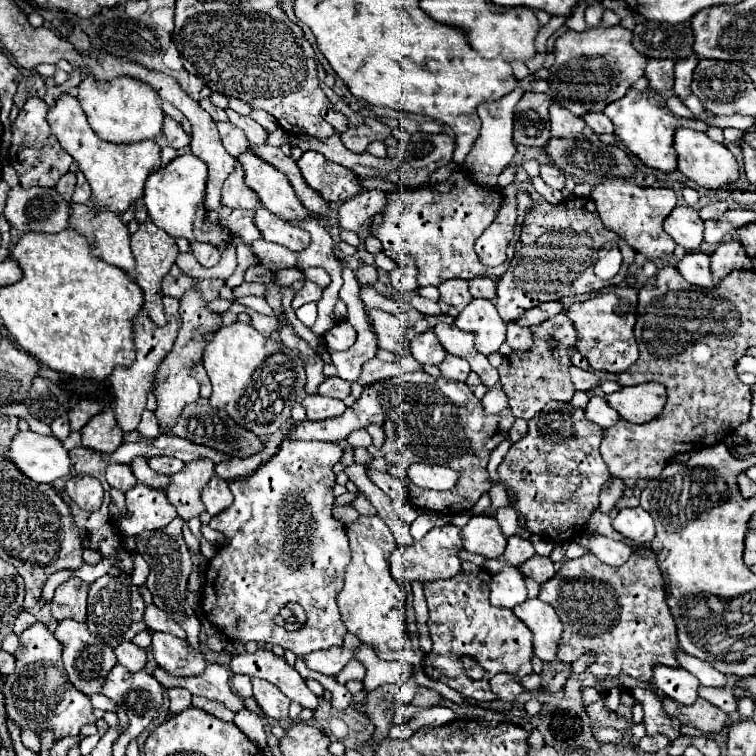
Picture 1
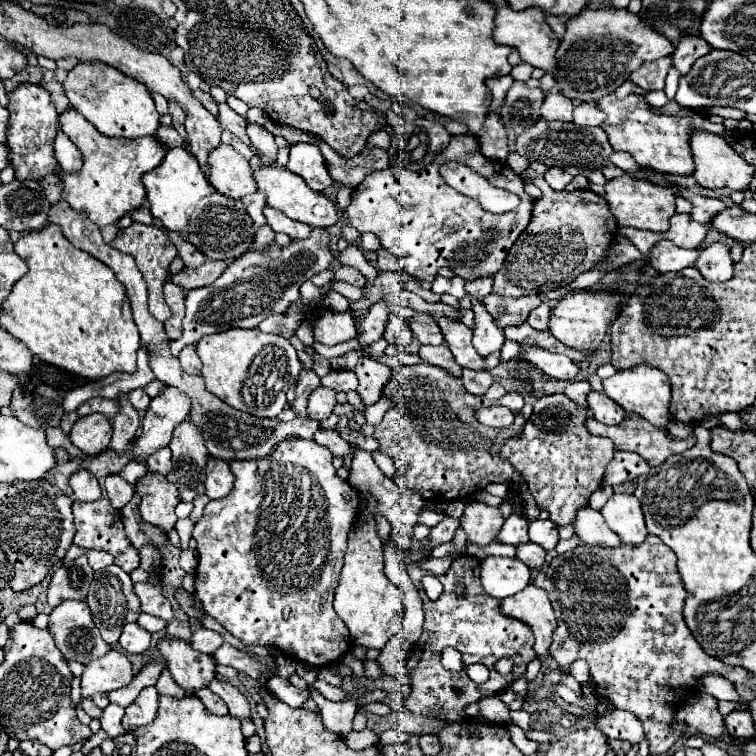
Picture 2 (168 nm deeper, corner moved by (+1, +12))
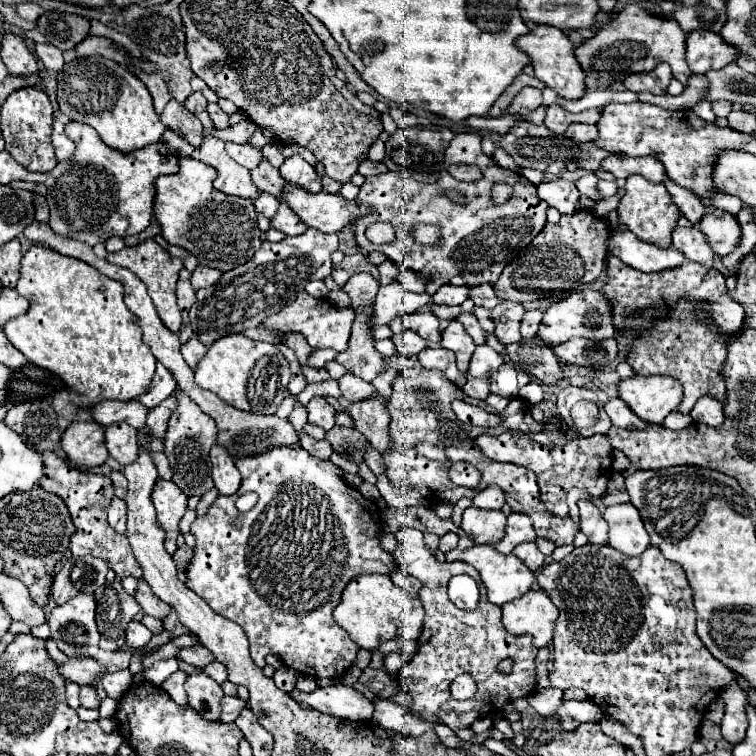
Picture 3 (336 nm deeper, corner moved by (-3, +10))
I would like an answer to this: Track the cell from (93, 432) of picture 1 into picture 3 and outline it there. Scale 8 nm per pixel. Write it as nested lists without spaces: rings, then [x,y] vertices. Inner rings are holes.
[[[73,422],[61,436],[61,450],[75,468],[101,466],[109,456],[103,426],[97,422]]]

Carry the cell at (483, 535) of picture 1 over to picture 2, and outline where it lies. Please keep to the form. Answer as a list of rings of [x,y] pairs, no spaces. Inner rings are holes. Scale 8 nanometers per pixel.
[[[469,502],[461,516],[461,528],[467,532],[469,542],[477,546],[489,546],[497,538],[503,522],[499,508],[483,502]]]

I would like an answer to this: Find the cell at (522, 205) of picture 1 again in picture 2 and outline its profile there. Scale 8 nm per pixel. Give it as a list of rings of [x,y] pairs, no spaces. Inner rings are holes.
[[[473,134],[453,136],[449,146],[439,152],[437,160],[419,172],[411,172],[407,168],[387,168],[381,172],[371,172],[351,196],[351,204],[347,208],[349,220],[353,228],[363,232],[373,232],[381,246],[397,256],[403,268],[417,280],[433,280],[439,268],[451,268],[463,280],[475,280],[479,276],[493,276],[503,266],[503,260],[525,230],[531,220],[531,202],[529,194],[523,188],[521,176],[517,176],[507,164],[487,160],[479,150],[475,150],[477,138]],[[445,162],[461,162],[475,172],[479,172],[489,184],[513,192],[521,198],[519,208],[515,212],[491,214],[481,208],[477,200],[449,188],[439,168]],[[495,226],[495,240],[481,240],[485,232]]]

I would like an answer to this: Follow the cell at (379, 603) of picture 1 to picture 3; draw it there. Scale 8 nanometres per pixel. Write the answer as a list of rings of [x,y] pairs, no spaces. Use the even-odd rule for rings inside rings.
[[[383,574],[357,576],[343,590],[341,602],[335,608],[335,620],[359,648],[375,650],[381,642],[395,638],[401,624],[401,616],[407,606],[409,606],[409,596],[399,586],[395,586],[391,576]]]

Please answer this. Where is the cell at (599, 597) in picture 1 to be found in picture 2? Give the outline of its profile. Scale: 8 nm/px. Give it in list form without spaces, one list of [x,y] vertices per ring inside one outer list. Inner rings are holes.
[[[649,534],[643,544],[637,544],[637,548],[631,544],[623,544],[619,548],[587,544],[579,546],[573,552],[555,556],[551,564],[543,566],[533,580],[537,588],[547,590],[557,616],[557,628],[553,630],[553,644],[549,654],[563,672],[569,672],[569,664],[573,660],[587,660],[597,694],[609,698],[615,708],[631,710],[643,722],[651,754],[667,752],[683,734],[683,722],[677,722],[671,728],[679,708],[671,704],[683,704],[689,696],[693,696],[693,690],[703,674],[715,672],[733,684],[745,684],[751,680],[749,670],[741,666],[729,666],[705,654],[699,642],[693,638],[691,630],[683,622],[683,600],[687,592],[677,574],[675,560],[677,558],[669,546],[665,546],[661,538]]]

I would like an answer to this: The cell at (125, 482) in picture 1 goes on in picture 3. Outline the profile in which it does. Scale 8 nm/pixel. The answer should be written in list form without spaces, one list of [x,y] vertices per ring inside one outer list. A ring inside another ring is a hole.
[[[113,498],[109,506],[109,526],[117,530],[117,534],[125,534],[125,522],[127,522],[127,508],[125,502],[119,498]]]

